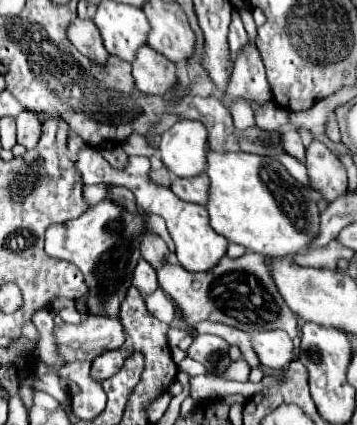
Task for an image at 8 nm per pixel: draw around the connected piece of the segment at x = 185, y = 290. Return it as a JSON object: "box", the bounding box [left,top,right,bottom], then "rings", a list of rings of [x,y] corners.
{"box":[157,252,297,338],"rings":[[[249,252],[237,260],[223,256],[219,264],[207,272],[189,272],[175,264],[163,262],[163,266],[157,268],[157,278],[159,288],[175,300],[189,324],[209,318],[245,332],[281,328],[291,338],[297,336],[297,316],[293,316],[293,312],[273,286],[265,256],[261,254]]]}

